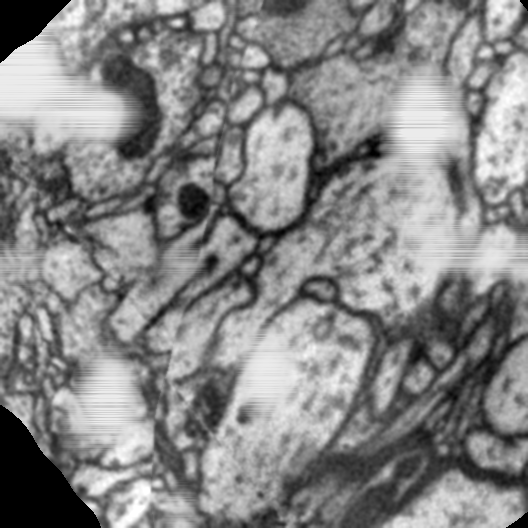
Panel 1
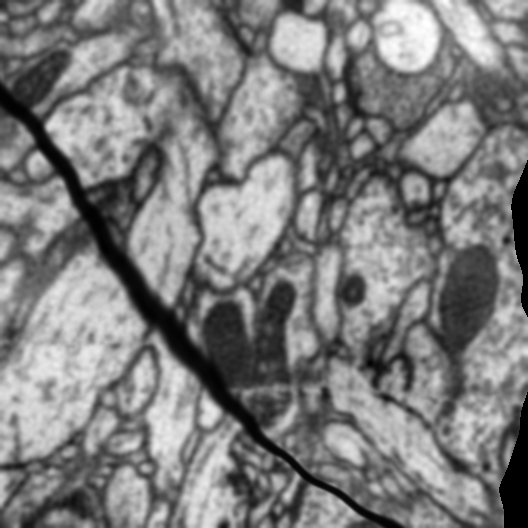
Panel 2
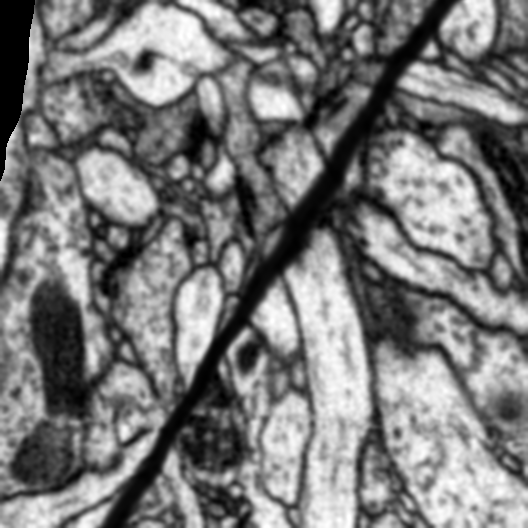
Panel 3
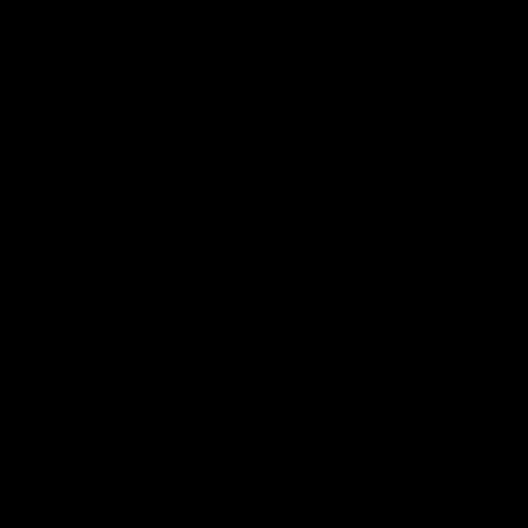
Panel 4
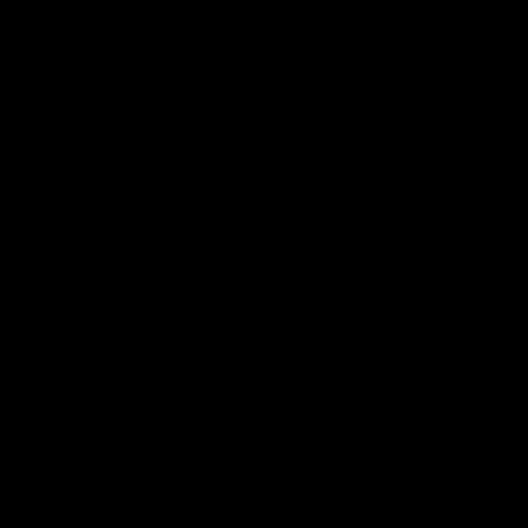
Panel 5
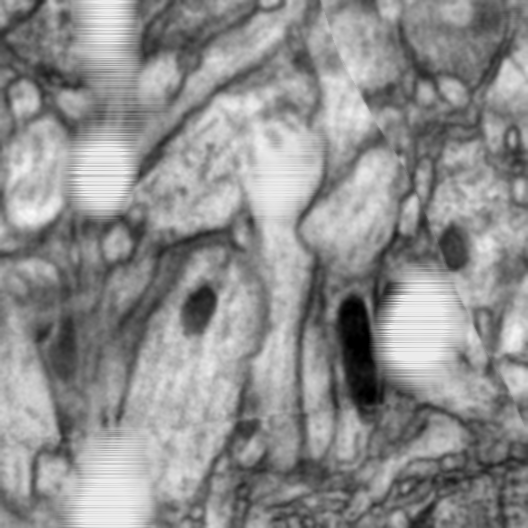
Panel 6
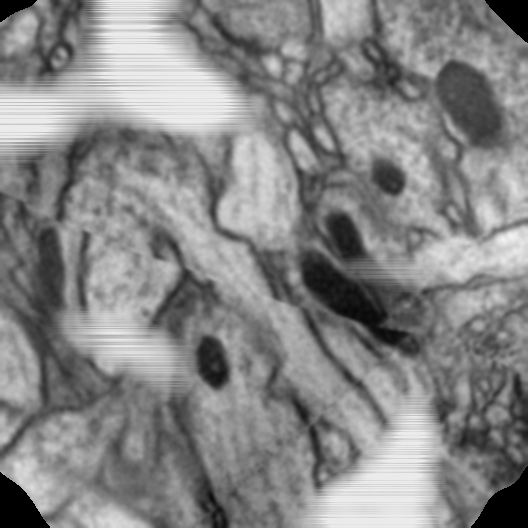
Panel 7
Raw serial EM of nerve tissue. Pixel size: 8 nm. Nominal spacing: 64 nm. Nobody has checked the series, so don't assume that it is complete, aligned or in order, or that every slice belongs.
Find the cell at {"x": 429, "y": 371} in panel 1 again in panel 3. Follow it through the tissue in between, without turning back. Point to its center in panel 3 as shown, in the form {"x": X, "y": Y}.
{"x": 499, "y": 271}

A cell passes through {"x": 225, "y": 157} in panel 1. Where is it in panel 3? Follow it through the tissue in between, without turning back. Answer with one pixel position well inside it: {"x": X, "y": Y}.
{"x": 231, "y": 266}

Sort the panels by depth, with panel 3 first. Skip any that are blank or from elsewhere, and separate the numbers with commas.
3, 2, 7, 6, 1

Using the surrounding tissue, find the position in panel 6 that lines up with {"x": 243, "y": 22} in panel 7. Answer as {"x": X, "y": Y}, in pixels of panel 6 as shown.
{"x": 425, "y": 41}

